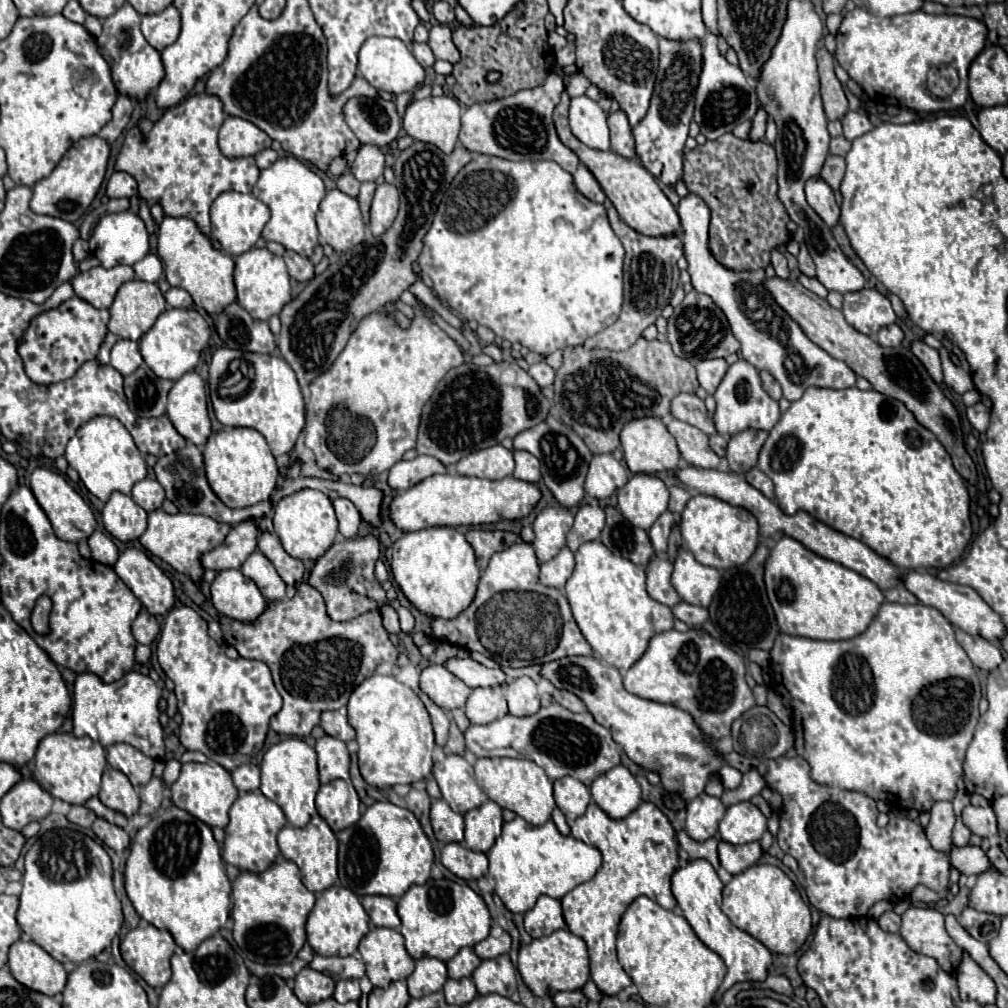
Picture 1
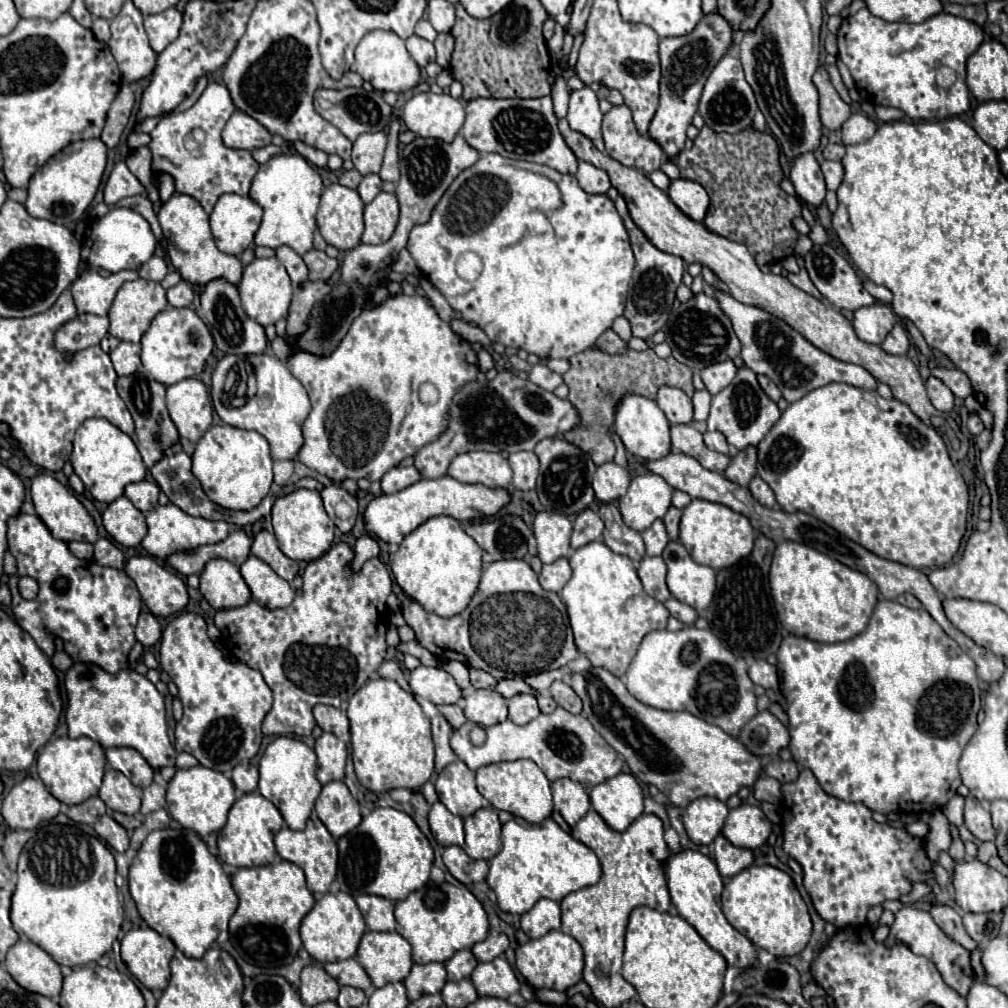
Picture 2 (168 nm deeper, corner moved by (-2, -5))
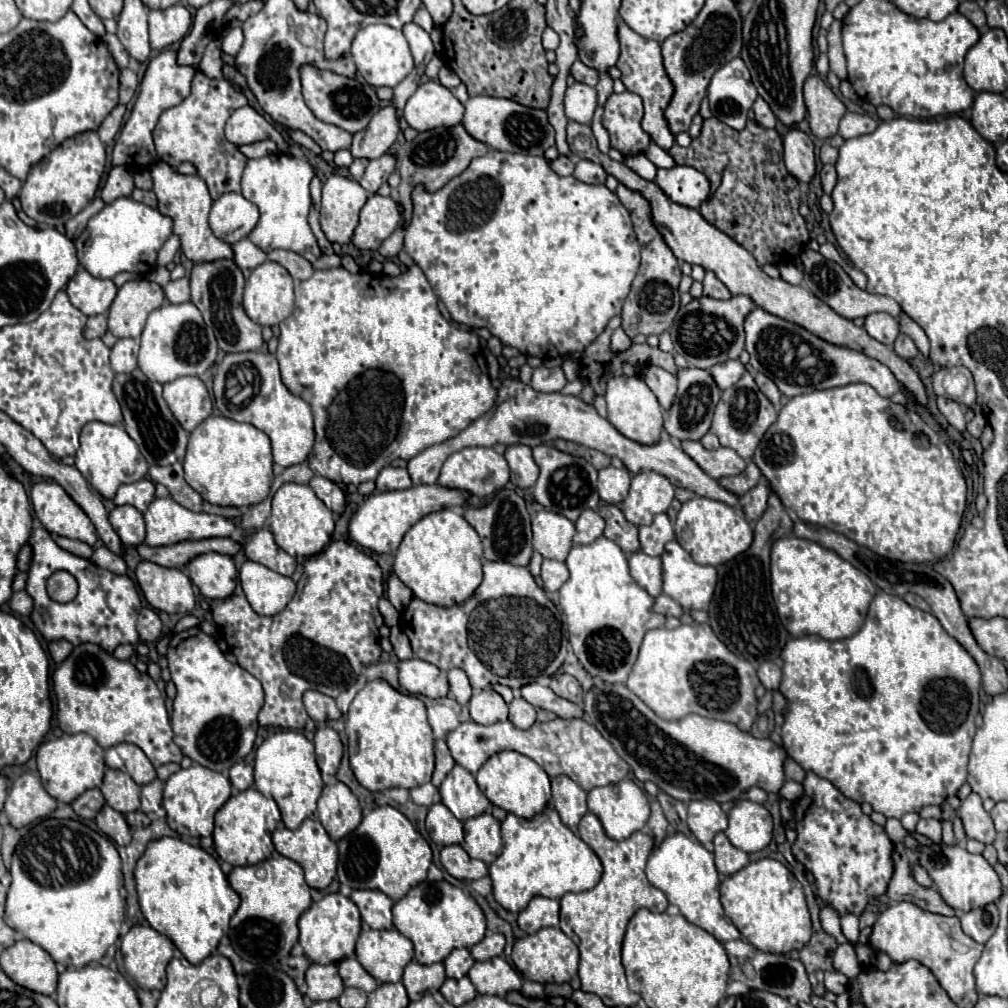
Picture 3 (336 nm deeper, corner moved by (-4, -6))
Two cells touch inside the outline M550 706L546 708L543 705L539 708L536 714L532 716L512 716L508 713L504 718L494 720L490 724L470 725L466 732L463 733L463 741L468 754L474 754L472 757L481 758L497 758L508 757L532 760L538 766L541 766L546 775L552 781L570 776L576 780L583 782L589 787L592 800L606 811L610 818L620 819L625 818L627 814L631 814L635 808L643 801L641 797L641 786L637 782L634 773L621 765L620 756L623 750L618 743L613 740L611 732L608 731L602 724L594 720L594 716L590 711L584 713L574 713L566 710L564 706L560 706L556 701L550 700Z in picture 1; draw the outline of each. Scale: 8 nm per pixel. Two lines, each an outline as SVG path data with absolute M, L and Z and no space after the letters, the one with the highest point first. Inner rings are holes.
M550 700L549 703L550 706L548 708L546 708L546 705L543 705L532 716L518 717L508 713L504 718L494 720L490 724L470 725L466 732L463 733L463 741L465 741L465 748L468 754L471 755L472 752L474 754L472 757L474 758L508 757L532 760L532 762L536 762L538 766L541 766L546 771L546 775L552 781L570 776L583 782L587 787L598 776L605 774L614 766L621 765L620 756L623 754L622 748L613 740L611 732L594 720L594 716L590 714L590 711L574 713L566 710L564 706L560 706L556 701Z
M614 766L598 776L589 785L592 800L606 811L610 818L625 818L643 801L641 786L634 773L623 766Z

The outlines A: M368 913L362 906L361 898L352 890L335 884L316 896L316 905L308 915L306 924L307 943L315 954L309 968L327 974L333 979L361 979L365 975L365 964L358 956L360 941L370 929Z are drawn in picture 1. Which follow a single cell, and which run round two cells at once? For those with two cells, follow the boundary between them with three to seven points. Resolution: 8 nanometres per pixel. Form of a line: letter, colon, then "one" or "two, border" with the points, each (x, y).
A: two, border (315, 953), (326, 956), (356, 954)

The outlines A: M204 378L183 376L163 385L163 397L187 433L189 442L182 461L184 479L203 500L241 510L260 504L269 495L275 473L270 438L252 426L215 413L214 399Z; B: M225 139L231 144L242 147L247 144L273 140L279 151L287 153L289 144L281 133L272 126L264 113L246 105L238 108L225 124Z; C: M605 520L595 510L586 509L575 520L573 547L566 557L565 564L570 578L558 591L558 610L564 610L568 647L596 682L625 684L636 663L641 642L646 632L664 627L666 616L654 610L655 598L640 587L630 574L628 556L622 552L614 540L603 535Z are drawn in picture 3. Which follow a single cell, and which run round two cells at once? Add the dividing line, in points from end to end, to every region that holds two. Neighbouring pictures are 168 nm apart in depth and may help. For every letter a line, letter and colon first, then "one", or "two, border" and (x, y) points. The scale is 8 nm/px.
A: two, border (215, 413), (208, 415), (188, 432)
B: one
C: two, border (603, 535), (585, 545), (573, 545)

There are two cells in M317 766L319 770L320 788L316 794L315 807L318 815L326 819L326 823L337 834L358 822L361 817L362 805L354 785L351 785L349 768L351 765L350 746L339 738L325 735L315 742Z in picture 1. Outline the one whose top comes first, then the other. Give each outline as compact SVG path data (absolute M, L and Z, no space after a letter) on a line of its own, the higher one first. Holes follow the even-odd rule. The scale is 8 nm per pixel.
M325 735L318 738L315 745L321 785L339 779L351 783L349 774L351 748L349 744L334 736Z
M341 779L320 786L315 807L336 834L358 822L363 810L354 785Z

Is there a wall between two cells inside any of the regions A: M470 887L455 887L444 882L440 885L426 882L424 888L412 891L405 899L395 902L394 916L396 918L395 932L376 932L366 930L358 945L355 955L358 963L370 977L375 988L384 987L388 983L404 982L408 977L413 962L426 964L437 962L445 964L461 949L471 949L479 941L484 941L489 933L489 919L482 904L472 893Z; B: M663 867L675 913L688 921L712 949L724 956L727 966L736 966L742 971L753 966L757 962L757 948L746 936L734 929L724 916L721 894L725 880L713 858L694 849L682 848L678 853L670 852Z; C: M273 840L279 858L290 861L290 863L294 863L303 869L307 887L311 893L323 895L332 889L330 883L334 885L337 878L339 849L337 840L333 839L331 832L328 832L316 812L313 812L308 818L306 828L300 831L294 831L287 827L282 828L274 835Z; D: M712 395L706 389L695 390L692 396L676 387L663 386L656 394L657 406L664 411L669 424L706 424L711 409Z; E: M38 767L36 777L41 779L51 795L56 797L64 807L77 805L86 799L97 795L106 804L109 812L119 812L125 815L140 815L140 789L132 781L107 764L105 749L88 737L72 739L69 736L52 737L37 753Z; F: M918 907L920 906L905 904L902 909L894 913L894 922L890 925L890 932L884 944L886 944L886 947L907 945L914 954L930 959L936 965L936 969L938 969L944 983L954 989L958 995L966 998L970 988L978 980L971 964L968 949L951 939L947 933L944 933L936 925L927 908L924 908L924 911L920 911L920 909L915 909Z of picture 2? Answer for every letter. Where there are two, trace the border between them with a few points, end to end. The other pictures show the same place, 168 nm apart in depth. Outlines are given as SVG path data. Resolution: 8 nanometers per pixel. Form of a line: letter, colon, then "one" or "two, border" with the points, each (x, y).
A: two, border (395, 932), (409, 944), (413, 961)
B: one
C: one
D: two, border (691, 396), (692, 421), (694, 423)
E: two, border (107, 764), (104, 768), (101, 784), (97, 790), (98, 793)
F: one

